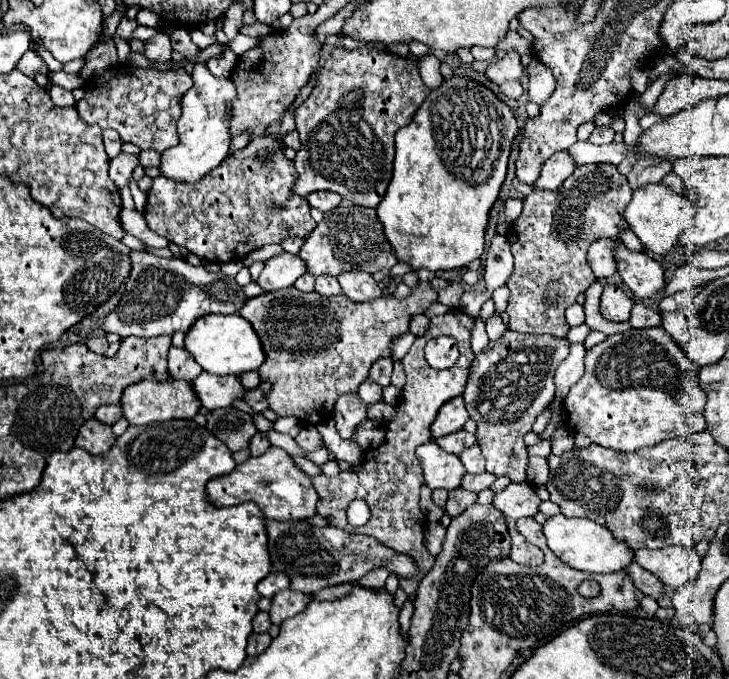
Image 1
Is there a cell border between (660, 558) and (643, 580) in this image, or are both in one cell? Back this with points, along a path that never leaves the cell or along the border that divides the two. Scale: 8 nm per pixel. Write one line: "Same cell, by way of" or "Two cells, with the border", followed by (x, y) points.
Two cells, with the border (634, 562), (638, 563), (643, 569), (650, 571), (653, 575), (656, 575), (656, 578), (663, 582), (666, 590)

